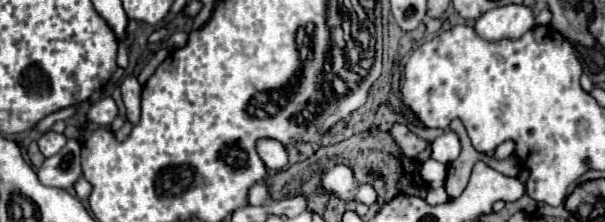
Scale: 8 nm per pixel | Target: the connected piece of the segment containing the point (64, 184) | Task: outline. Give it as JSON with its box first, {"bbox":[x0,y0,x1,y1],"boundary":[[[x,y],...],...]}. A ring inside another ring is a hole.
{"bbox":[38,139,80,191],"boundary":[[[70,139],[60,153],[48,157],[38,169],[38,179],[42,185],[50,185],[64,191],[72,189],[80,177],[80,143],[76,139]]]}

